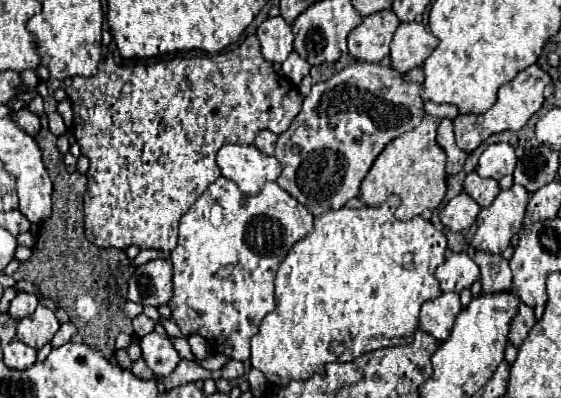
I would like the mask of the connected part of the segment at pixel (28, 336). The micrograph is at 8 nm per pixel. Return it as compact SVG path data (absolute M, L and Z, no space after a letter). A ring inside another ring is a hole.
M39 305L33 315L17 323L17 339L33 349L41 349L45 343L53 339L57 329L59 329L59 321L55 313Z

